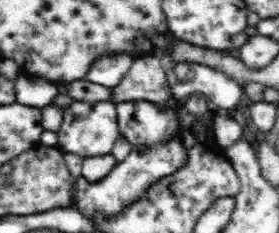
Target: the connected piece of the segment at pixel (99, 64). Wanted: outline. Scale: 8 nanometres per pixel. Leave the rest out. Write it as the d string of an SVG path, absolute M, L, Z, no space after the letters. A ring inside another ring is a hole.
M108 53L98 57L88 69L85 79L100 86L112 88L116 86L124 75L130 70L133 63L132 56L128 53Z

